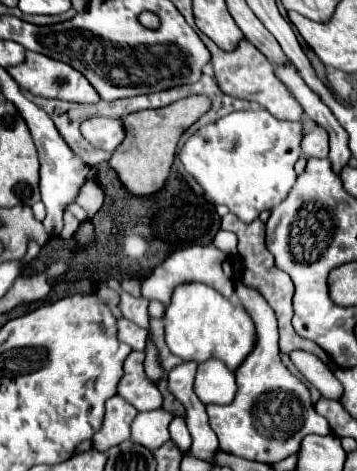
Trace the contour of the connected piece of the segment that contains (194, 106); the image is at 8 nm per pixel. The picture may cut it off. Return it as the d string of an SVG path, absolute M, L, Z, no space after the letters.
M202 95L186 97L182 101L176 101L168 107L154 109L154 111L136 111L122 119L126 137L116 147L116 151L110 157L110 167L118 173L118 179L128 189L128 193L136 197L152 195L164 187L164 181L170 175L170 167L174 163L174 151L180 135L198 121L202 113L206 113L210 107L210 101Z

